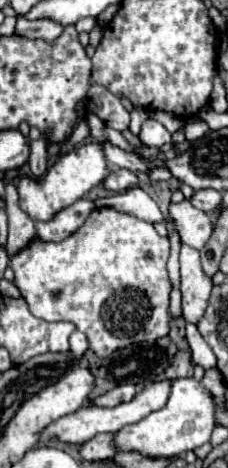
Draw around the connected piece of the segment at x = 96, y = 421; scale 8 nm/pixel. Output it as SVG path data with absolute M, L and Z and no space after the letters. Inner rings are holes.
M164 379L164 381L158 381L158 383L150 383L146 385L132 401L124 403L124 405L116 405L116 407L96 407L96 405L86 405L86 407L80 407L78 411L50 423L42 435L40 435L40 443L52 443L52 441L60 441L60 443L86 443L90 441L94 435L98 433L116 433L120 431L122 427L126 425L132 425L132 423L138 423L140 419L144 419L146 415L162 409L168 401L168 395L170 395L170 385L172 385L172 379Z

